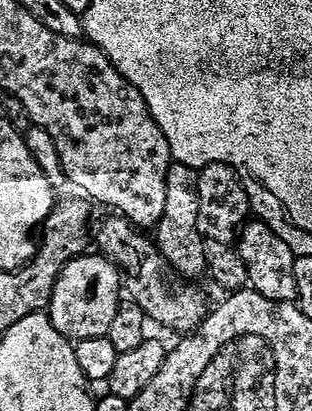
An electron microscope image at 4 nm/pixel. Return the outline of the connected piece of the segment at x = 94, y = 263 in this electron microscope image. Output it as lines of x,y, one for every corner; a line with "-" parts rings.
86,252
69,259
59,272
47,313
51,324
67,339
106,336
122,298
123,283
117,266
100,252

